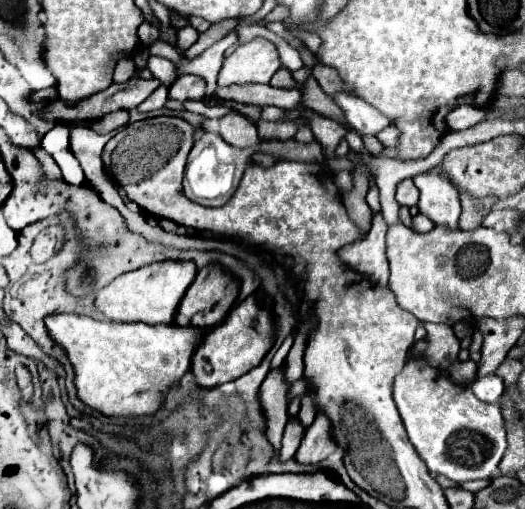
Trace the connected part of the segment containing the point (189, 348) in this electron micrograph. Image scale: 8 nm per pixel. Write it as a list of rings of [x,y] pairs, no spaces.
[[[67,312],[47,316],[45,326],[75,370],[73,384],[79,400],[109,418],[155,414],[163,406],[165,394],[189,370],[193,350],[205,334],[173,324],[117,324]]]

